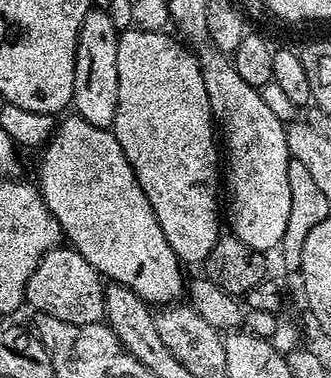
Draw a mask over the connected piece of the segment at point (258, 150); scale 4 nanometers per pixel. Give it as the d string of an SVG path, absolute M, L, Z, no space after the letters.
M204 46L198 49L197 55L199 69L205 78L205 94L209 94L211 114L221 122L221 140L225 145L225 192L231 195L230 235L245 242L245 246L253 251L270 254L283 243L285 226L289 226L289 205L293 203L293 198L289 198L289 162L293 157L287 141L287 129L284 121L279 121L278 114L271 109L270 102L263 97L264 93L249 86L249 82L237 74L234 59L228 53Z

